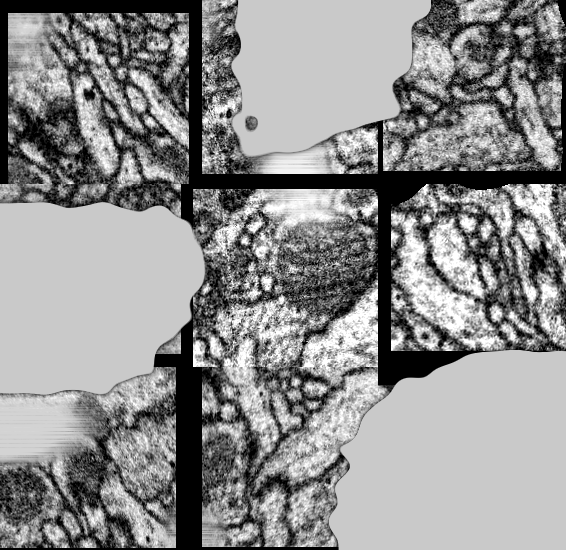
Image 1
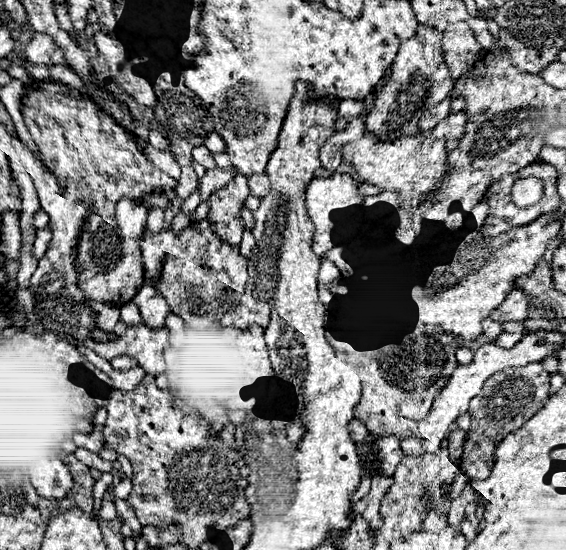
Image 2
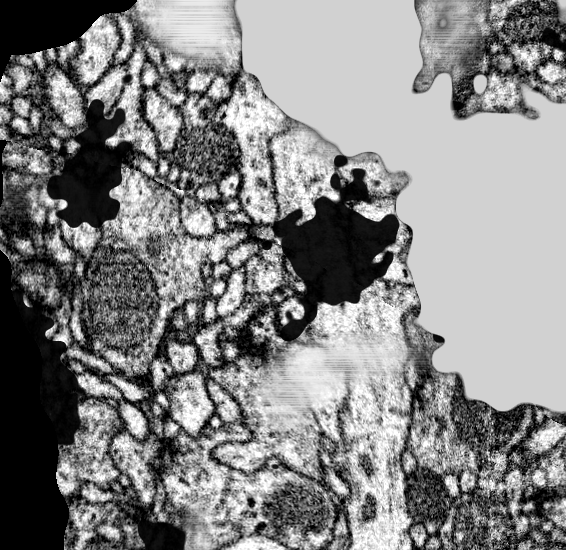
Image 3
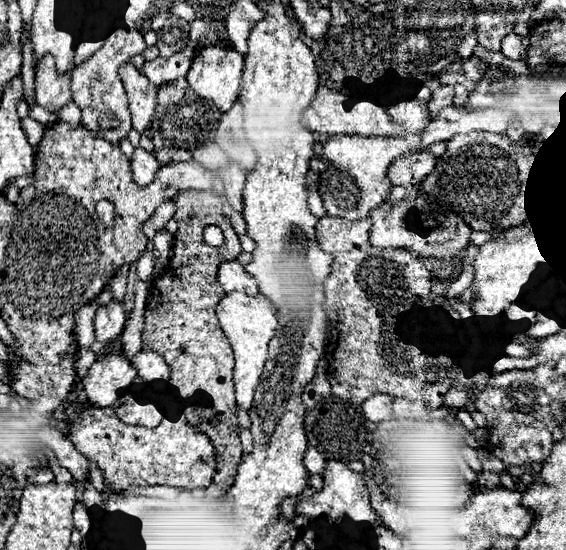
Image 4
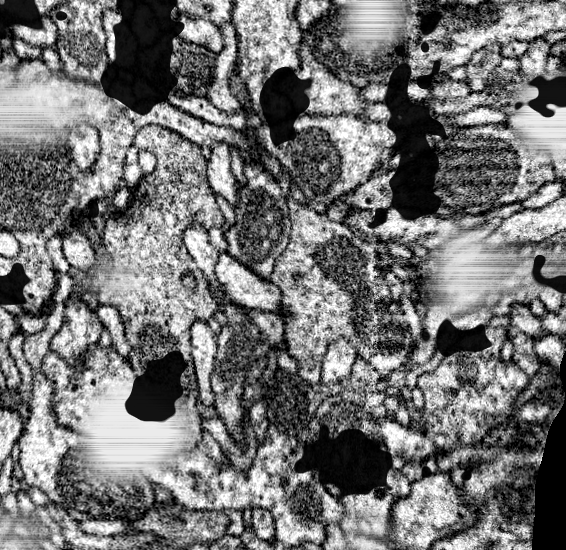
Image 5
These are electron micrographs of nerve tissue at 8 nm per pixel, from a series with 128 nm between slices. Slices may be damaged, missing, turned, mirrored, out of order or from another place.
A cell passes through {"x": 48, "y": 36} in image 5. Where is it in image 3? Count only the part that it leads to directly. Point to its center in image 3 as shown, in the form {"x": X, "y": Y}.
{"x": 68, "y": 100}

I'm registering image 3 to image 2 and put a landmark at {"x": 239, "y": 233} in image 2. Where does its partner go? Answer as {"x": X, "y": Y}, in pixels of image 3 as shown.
{"x": 294, "y": 283}

